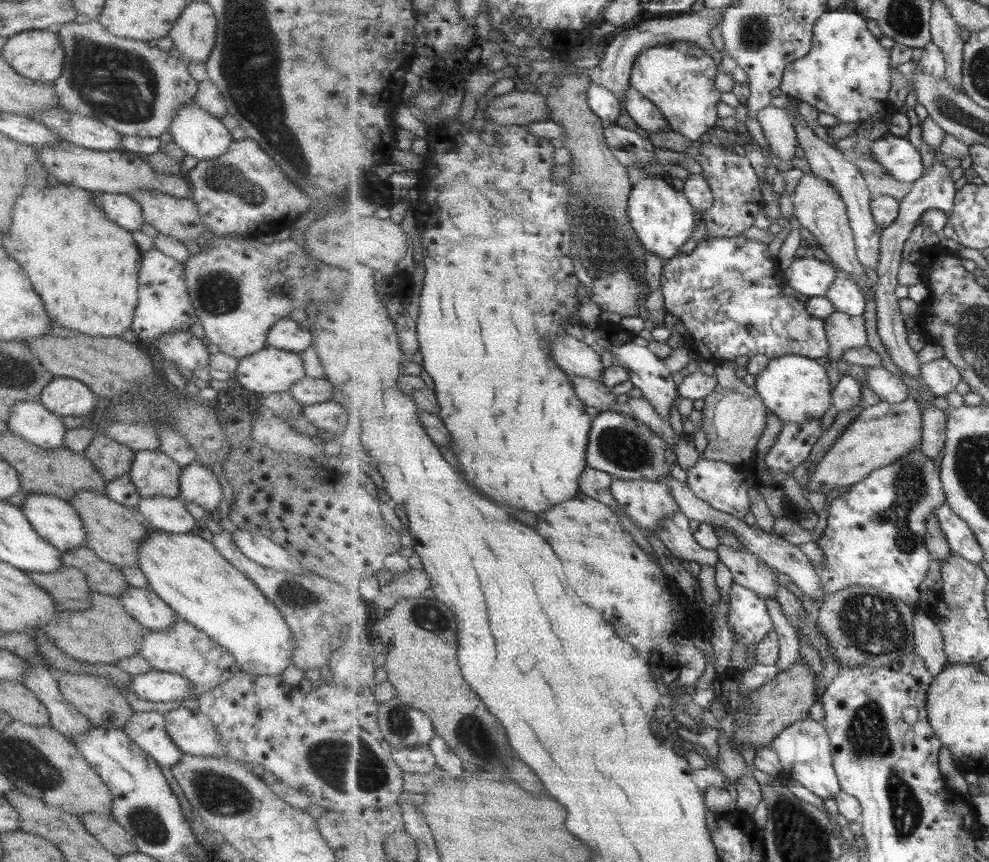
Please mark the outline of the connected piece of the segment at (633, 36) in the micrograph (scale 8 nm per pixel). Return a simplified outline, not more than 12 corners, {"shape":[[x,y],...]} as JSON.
{"shape":[[704,7],[627,27],[585,69],[618,94],[622,112],[635,62],[649,48],[686,41],[715,56],[711,30],[725,9]]}

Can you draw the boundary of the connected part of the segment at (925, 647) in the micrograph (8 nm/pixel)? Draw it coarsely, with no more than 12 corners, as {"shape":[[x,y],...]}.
{"shape":[[914,616],[915,652],[936,677],[949,665],[933,618]]}

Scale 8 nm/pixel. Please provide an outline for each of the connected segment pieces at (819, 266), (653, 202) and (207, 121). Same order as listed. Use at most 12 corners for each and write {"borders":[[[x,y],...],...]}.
{"borders":[[[811,255],[782,274],[783,284],[810,298],[826,296],[837,275]],[[663,178],[633,186],[629,214],[668,261],[696,230],[696,208]],[[193,101],[167,131],[184,154],[216,159],[233,140]]]}

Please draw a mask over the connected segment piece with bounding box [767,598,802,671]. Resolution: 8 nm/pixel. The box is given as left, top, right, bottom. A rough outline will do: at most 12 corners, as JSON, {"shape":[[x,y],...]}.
{"shape":[[767,598],[778,634],[781,671],[800,659],[800,636],[777,599]]}

